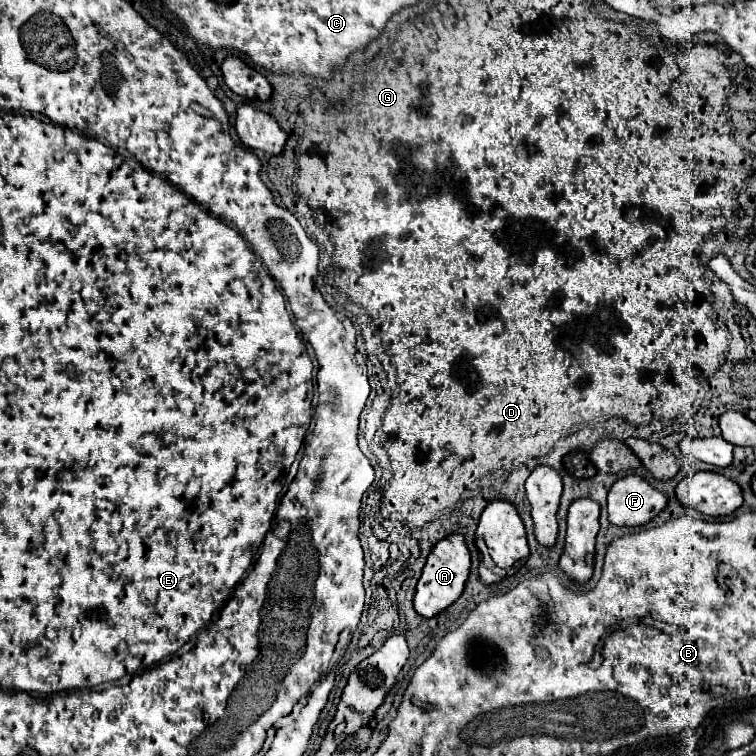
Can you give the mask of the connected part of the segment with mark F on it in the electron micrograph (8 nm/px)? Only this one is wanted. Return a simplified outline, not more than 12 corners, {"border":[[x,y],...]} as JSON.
{"border":[[643,476],[619,478],[609,522],[643,526],[667,496]]}

